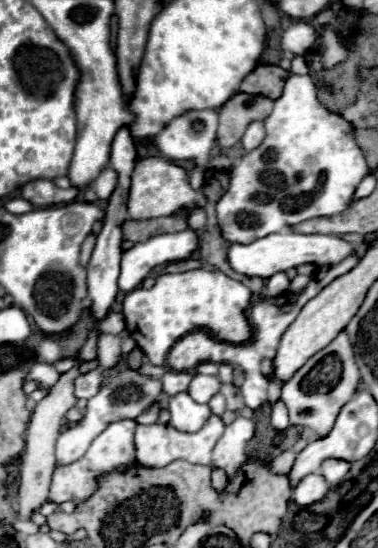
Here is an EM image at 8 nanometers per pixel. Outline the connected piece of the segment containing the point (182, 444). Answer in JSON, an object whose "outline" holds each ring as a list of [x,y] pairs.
{"outline":[[[215,414],[207,420],[207,424],[195,434],[181,434],[171,424],[153,424],[153,426],[137,426],[135,446],[137,446],[137,462],[147,468],[163,468],[179,458],[185,458],[191,464],[211,464],[211,450],[221,438],[225,424]]]}

